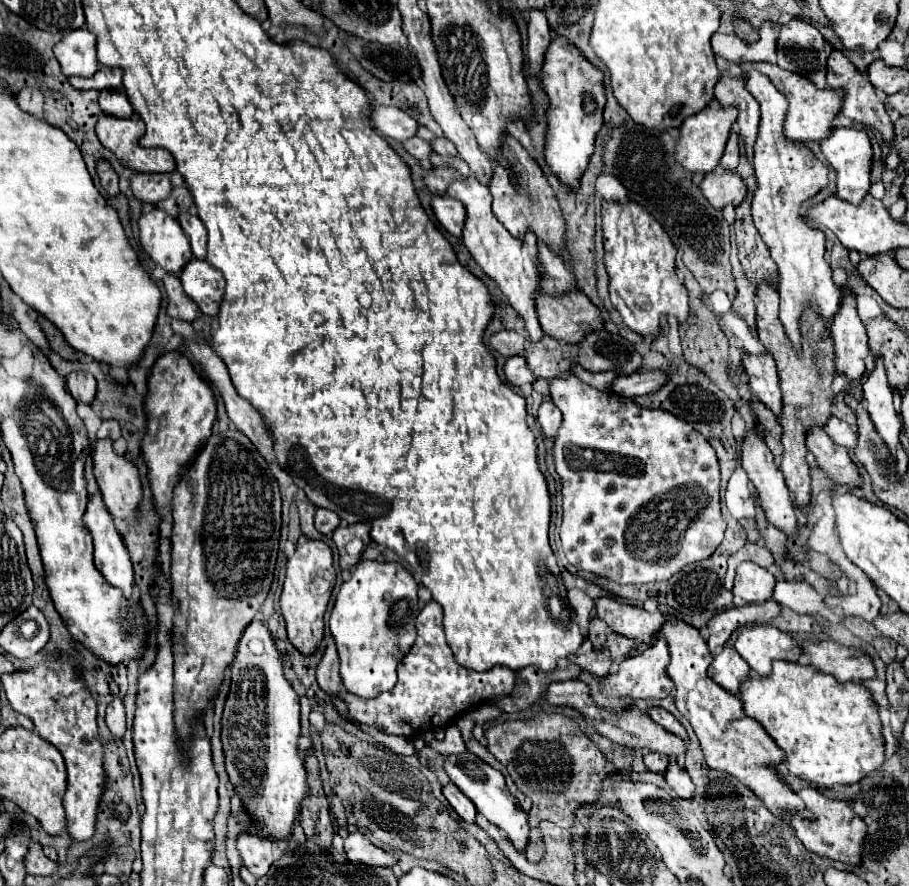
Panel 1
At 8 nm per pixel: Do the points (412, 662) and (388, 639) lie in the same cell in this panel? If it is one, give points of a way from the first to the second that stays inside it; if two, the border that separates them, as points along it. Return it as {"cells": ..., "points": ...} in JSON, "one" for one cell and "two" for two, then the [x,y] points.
{"cells":"two","points":[[386,692],[391,692],[391,689],[396,687],[398,664],[410,652],[411,645],[413,645],[417,638],[415,619],[419,614]]}

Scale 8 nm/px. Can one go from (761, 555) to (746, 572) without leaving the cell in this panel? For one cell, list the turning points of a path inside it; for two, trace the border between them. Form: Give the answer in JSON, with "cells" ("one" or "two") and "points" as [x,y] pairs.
{"cells":"two","points":[[732,590],[737,567],[743,561],[756,563],[768,570],[773,569]]}

